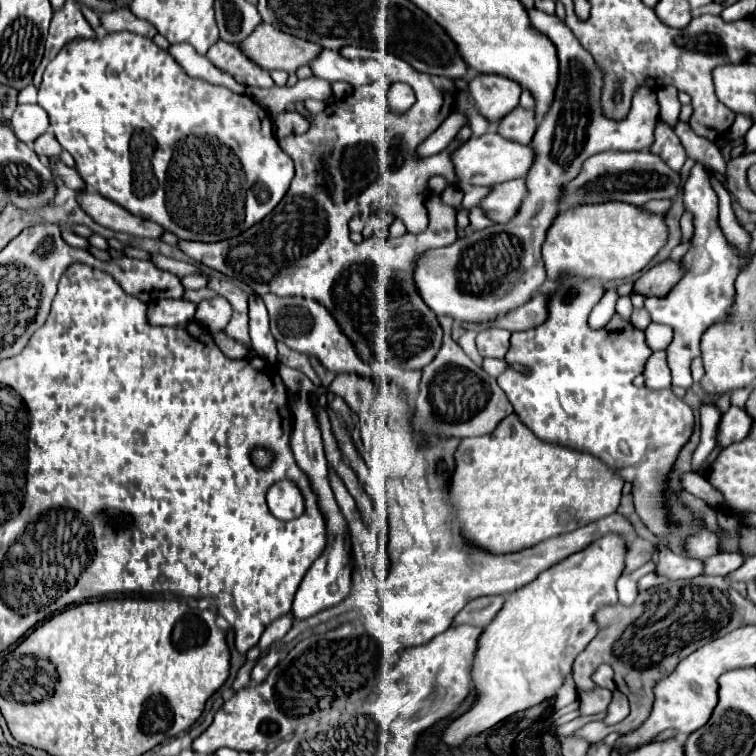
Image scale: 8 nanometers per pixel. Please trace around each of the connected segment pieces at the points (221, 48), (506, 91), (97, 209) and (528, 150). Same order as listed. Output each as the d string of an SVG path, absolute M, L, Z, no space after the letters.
M218 41L210 47L208 59L222 71L230 73L238 83L246 87L272 87L274 81L268 75L266 69L252 63L252 59L246 57L246 53L226 41Z
M494 73L476 75L468 87L470 97L488 121L500 121L504 115L508 115L518 105L522 93L520 83Z
M94 191L76 193L76 201L102 227L122 231L122 233L128 233L134 237L152 237L152 239L160 239L160 235L164 233L164 229L160 225L154 225L148 219L128 213L114 201L108 201L106 197L100 197Z
M486 133L482 137L470 137L462 147L456 149L452 155L456 175L460 179L460 185L498 185L516 177L526 177L528 169L532 167L532 159L536 157L534 149L530 145L520 145L516 141L504 139L498 133Z

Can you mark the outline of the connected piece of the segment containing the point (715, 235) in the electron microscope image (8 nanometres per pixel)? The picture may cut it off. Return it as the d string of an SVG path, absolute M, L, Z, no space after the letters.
M702 163L694 165L688 181L684 183L682 193L684 193L686 211L694 213L694 229L696 229L694 237L692 237L692 247L682 257L682 261L686 265L686 275L666 297L648 297L644 307L650 311L654 323L664 323L664 325L670 325L674 329L674 339L666 349L668 365L670 365L670 371L672 371L672 385L674 387L689 388L693 384L690 370L692 359L700 357L700 337L710 325L714 325L716 321L722 321L728 315L728 309L730 309L732 299L736 295L734 293L734 279L736 279L740 267L744 265L744 261L740 259L738 251L732 245L728 245L724 233L718 227L718 197L716 197L716 191L712 189L712 183L710 183L710 171Z

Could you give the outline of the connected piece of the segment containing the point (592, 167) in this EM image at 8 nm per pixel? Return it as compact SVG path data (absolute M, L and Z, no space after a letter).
M604 151L590 157L582 173L566 185L562 195L562 211L584 205L584 203L604 203L604 201L624 201L632 205L644 205L652 199L672 199L682 189L680 173L672 171L660 157L648 151Z

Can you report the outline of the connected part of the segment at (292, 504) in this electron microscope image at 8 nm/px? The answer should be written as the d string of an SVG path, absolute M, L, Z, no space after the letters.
M282 481L268 489L268 507L278 519L296 519L304 513L304 495L292 481Z

